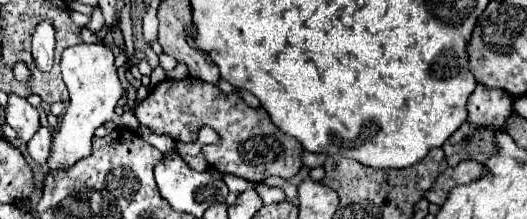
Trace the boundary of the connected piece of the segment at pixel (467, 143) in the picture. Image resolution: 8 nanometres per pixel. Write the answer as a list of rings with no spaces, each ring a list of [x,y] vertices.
[[[462,124],[444,144],[442,150],[446,154],[448,166],[454,166],[462,160],[486,162],[494,148],[494,130],[490,128],[472,128],[470,124]]]

